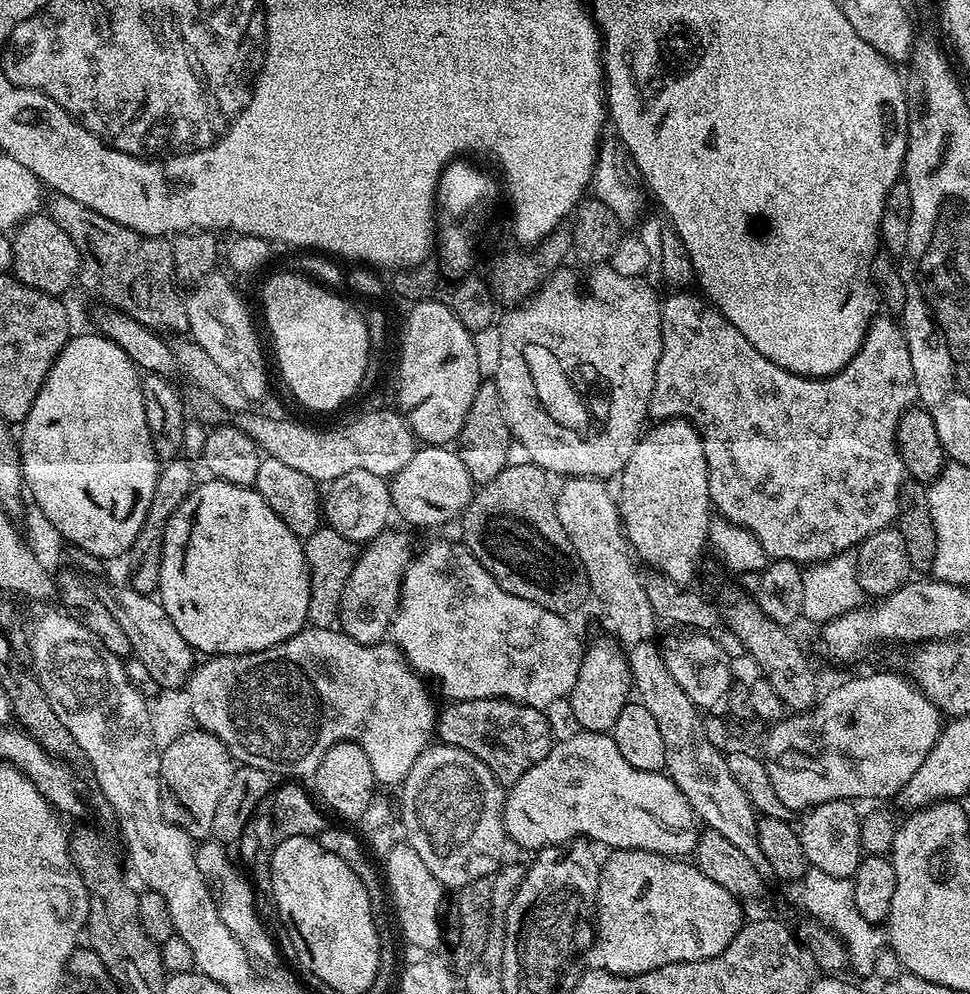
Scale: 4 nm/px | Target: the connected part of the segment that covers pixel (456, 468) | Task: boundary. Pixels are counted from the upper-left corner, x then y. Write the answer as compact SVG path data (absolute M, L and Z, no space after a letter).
M420 446L416 453L398 472L391 477L392 506L397 517L401 516L408 524L416 528L436 528L439 524L448 524L452 519L459 517L468 507L474 495L474 485L466 466L462 462L459 451L448 446Z

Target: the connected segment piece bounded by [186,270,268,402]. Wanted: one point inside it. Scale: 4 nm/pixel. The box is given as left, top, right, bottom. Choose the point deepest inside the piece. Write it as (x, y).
(218, 322)

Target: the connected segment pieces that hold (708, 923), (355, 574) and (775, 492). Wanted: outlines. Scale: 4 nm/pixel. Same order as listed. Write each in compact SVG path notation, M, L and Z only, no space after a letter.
M616 850L611 855L612 857L608 861L606 859L603 861L600 870L598 894L596 895L596 918L594 921L594 936L598 941L598 948L600 944L599 963L607 972L613 972L615 976L637 976L667 964L714 958L722 950L726 950L726 946L730 946L732 939L739 934L742 927L742 919L740 920L741 901L737 897L731 896L722 886L718 886L718 882L710 882L710 878L706 878L706 874L702 874L691 863L680 858L660 856L656 852L642 852L639 850Z
M385 530L367 545L368 548L356 557L356 565L346 582L346 590L342 590L340 603L339 631L345 632L354 642L363 644L379 644L385 639L391 622L396 616L396 607L400 605L400 594L404 582L404 571L408 569L410 555L408 556L408 540L400 532Z
M672 290L668 297L666 295L663 297L664 341L656 371L656 385L648 403L648 415L656 422L673 418L694 418L699 434L704 439L704 453L708 463L708 498L714 505L715 511L717 508L720 511L717 513L723 519L749 531L761 544L768 558L792 560L801 566L811 566L821 560L830 560L834 556L847 553L860 545L870 534L889 527L900 513L900 487L906 479L900 448L896 444L898 422L918 400L914 366L910 362L910 350L904 337L903 327L897 321L895 324L892 320L877 318L868 328L858 354L854 354L854 358L842 370L827 378L799 376L770 362L770 358L758 354L758 350L754 350L754 346L746 342L743 334L725 316L721 316L707 299L699 295L691 296L690 292Z

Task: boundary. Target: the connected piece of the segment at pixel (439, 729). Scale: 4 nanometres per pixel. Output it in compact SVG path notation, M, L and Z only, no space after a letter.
M458 700L439 713L434 729L439 743L474 754L494 774L501 786L511 786L552 748L554 737L545 713L512 700Z

